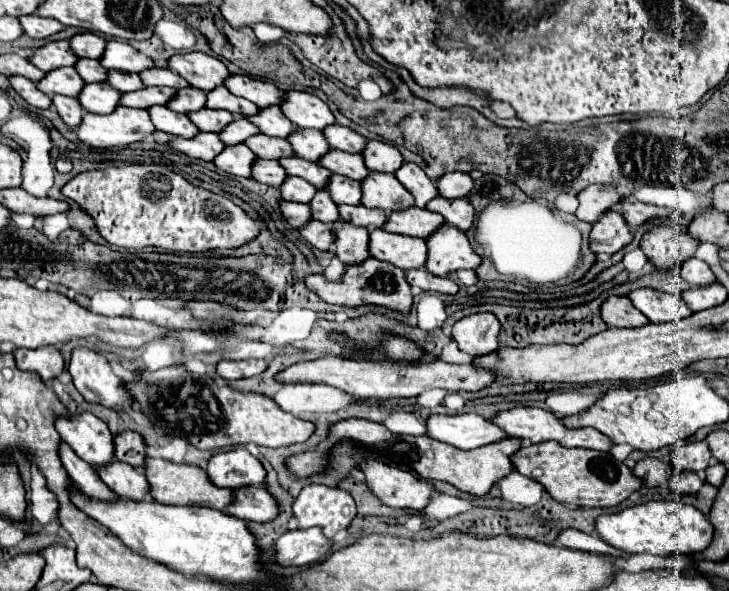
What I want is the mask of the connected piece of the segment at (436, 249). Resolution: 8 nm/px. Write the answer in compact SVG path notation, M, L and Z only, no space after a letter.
M444 223L442 229L428 237L426 245L428 261L424 267L434 275L446 275L456 269L476 269L480 265L480 257L472 251L464 231L454 225Z

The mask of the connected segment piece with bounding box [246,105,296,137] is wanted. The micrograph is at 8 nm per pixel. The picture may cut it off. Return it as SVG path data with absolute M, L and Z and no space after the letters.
M270 105L270 109L260 109L256 117L246 117L250 119L262 133L272 135L272 137L288 137L296 127L284 117L278 105Z

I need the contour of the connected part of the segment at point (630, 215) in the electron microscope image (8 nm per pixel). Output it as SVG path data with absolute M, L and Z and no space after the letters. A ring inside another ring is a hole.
M624 195L618 205L620 205L622 217L626 217L626 223L628 223L632 229L636 229L638 225L642 225L642 223L648 221L648 219L666 217L666 215L668 215L668 209L658 207L658 205L640 203L640 201L636 201L632 195Z

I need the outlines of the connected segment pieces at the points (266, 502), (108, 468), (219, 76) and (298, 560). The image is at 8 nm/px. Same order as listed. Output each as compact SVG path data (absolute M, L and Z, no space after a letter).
M244 487L234 491L234 503L226 513L246 521L272 521L278 517L280 505L264 487Z
M112 461L110 465L104 465L98 469L100 479L120 497L132 499L132 501L150 501L150 485L144 475L144 471L130 467L120 461Z
M190 51L190 53L176 53L168 59L168 69L184 77L190 85L210 91L224 83L228 77L226 65L214 57L206 55L202 51Z
M316 527L294 529L276 541L274 561L280 565L306 565L322 559L332 549L332 539Z

